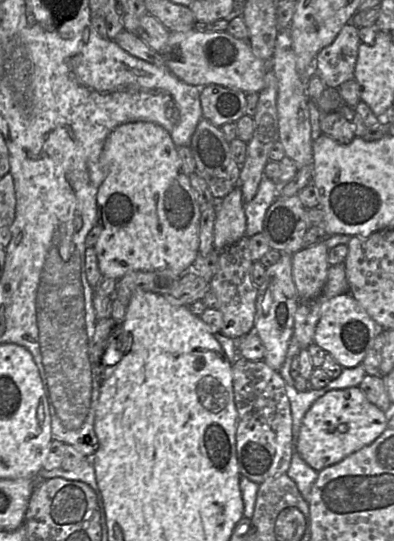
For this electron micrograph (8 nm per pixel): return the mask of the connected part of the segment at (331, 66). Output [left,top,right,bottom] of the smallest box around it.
[315,23,361,89]

